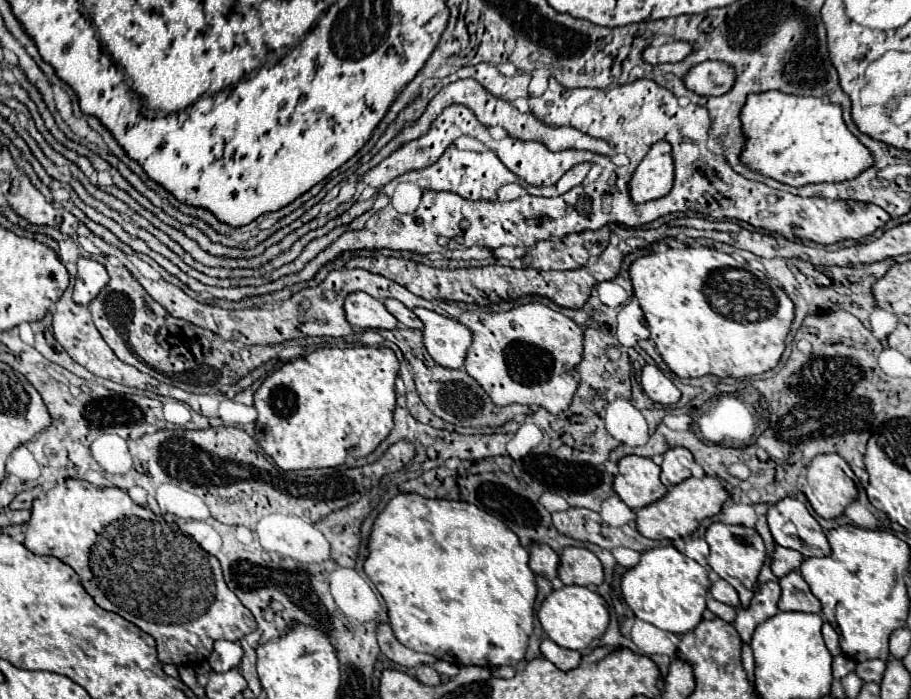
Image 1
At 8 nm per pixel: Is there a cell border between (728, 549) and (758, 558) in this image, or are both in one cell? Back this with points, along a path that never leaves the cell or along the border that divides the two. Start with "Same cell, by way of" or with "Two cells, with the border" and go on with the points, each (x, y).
Same cell, by way of (742, 559)

